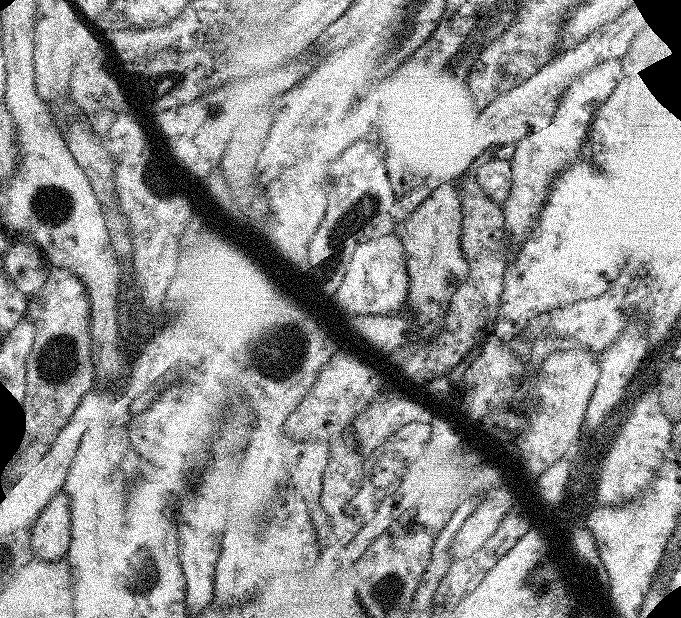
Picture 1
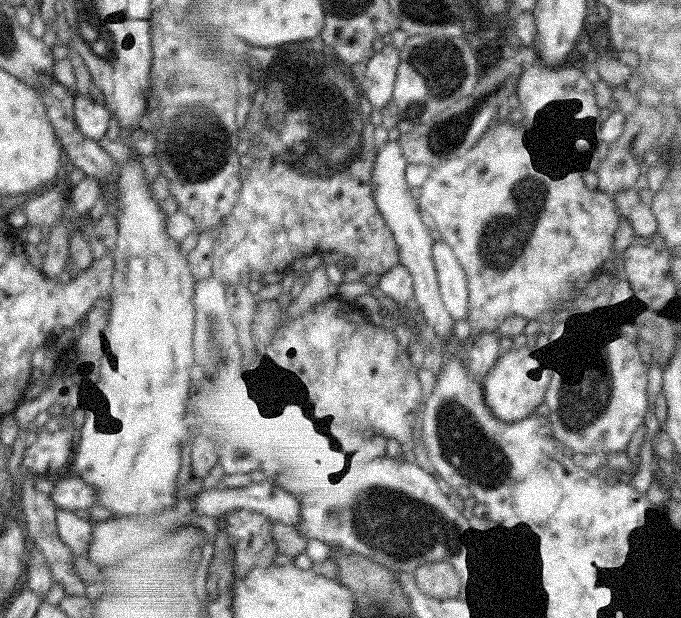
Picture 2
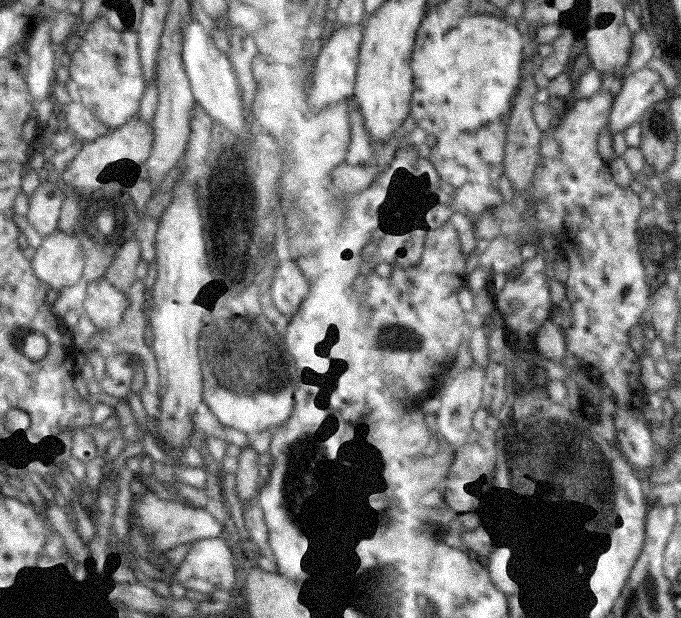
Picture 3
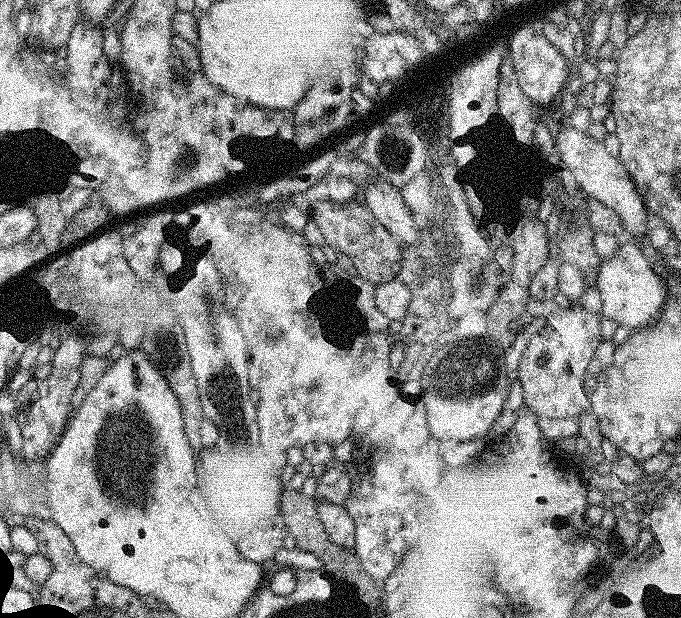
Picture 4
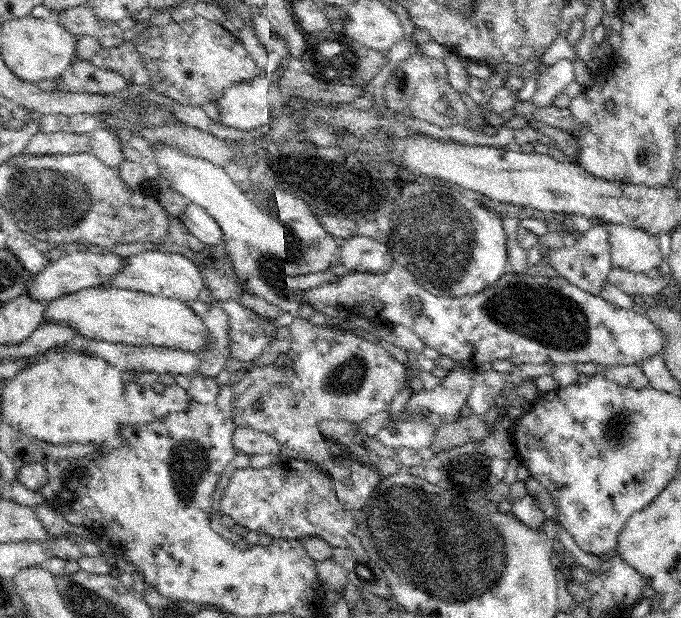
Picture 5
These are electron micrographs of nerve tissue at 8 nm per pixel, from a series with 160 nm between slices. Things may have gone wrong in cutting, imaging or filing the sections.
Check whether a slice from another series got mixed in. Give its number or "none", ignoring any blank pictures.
1

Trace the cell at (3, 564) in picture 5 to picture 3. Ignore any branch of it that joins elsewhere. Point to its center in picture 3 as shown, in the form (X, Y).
(639, 90)

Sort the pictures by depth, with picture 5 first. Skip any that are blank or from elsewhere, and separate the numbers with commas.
5, 3, 4, 2

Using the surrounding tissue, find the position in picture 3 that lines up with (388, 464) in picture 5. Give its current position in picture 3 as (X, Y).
(494, 398)

